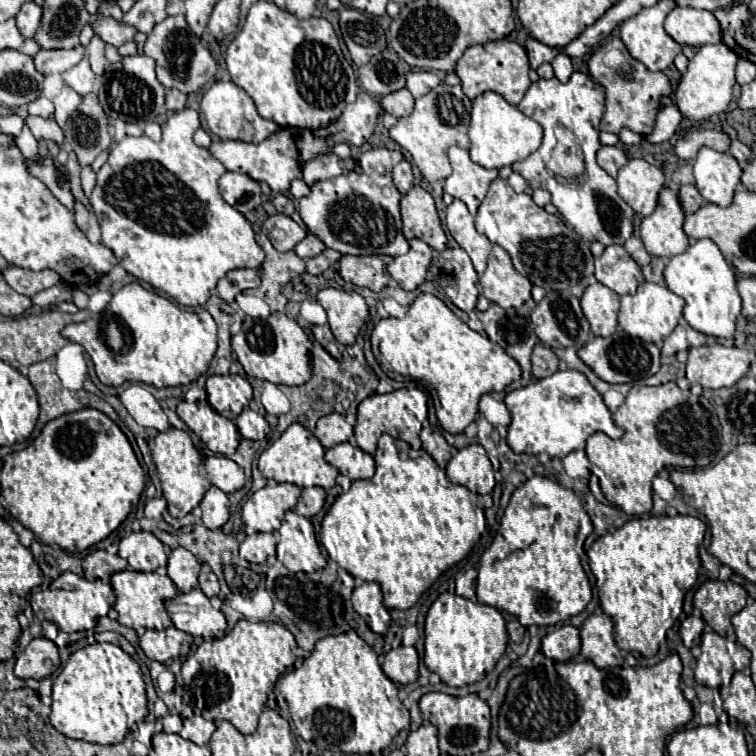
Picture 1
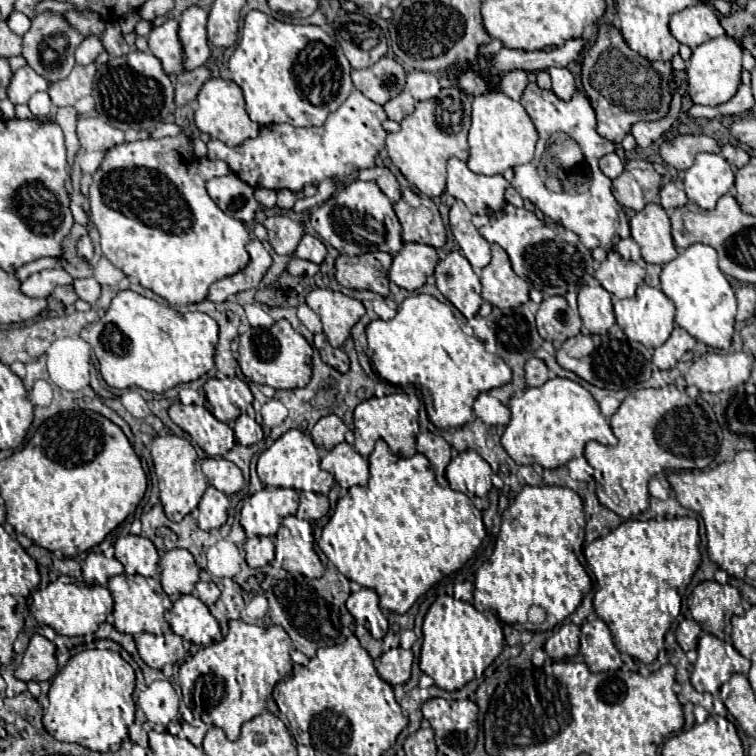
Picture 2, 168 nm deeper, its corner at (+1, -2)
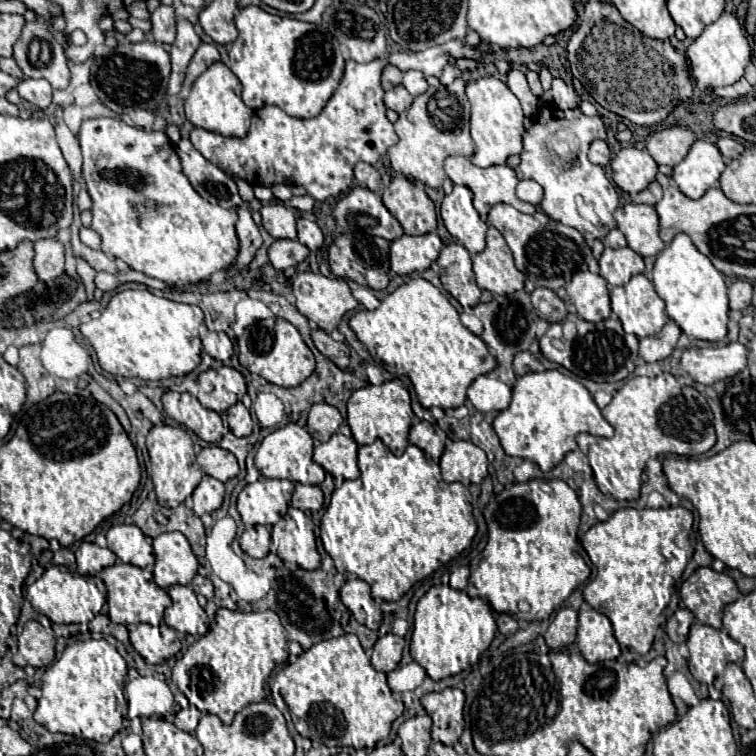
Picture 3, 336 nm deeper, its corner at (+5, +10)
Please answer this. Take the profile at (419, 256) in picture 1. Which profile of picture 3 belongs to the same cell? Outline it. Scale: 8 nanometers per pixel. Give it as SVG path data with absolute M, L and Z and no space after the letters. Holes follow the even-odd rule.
M438 234L408 236L394 240L390 244L390 270L398 276L408 276L412 272L422 272L438 258L442 250L442 240Z

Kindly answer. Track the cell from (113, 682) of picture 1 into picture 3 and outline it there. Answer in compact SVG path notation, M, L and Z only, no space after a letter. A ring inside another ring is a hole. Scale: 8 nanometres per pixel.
M82 640L66 646L60 660L56 660L42 676L42 698L38 700L38 708L34 712L34 720L48 728L50 732L64 732L78 738L88 738L96 742L110 742L116 732L124 728L127 714L127 700L124 696L124 680L126 680L126 660L118 654L118 650L106 640Z

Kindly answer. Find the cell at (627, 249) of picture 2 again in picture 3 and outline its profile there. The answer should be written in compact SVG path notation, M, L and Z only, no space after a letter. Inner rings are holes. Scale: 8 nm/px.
M614 228L614 230L610 230L610 232L608 232L606 242L608 242L608 246L612 246L612 248L624 248L624 246L628 246L626 236L624 236L618 228Z

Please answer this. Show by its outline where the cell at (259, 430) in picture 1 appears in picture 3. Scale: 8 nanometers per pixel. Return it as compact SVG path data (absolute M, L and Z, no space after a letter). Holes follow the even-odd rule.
M236 402L228 412L228 426L230 430L242 438L242 436L250 436L252 434L252 418L250 418L250 410L244 408L242 402Z

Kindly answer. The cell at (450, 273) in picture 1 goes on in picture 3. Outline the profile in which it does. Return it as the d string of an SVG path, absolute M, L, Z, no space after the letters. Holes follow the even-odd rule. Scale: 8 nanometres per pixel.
M448 244L438 256L440 282L464 308L472 308L480 300L480 288L474 282L472 258L462 244Z

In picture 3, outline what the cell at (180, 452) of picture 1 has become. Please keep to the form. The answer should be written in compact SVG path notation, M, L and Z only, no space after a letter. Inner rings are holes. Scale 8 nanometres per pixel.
M154 426L147 437L146 446L150 452L150 462L152 462L152 482L154 491L158 494L158 504L166 508L176 508L180 502L184 502L194 488L202 480L202 468L196 464L196 454L194 454L194 444L188 432L180 426Z

